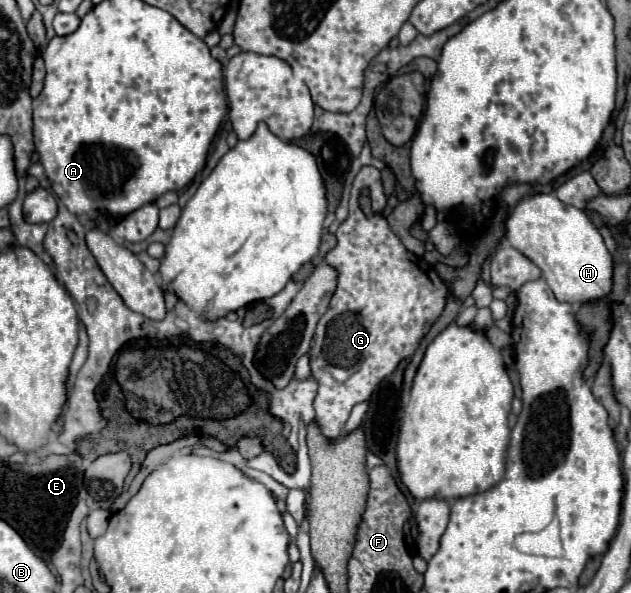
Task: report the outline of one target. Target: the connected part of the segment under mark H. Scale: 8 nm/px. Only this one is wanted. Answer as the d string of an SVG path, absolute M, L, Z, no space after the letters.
M552 193L524 195L504 219L504 241L534 261L556 299L568 303L596 301L612 289L612 255L602 235L582 209L562 203Z

